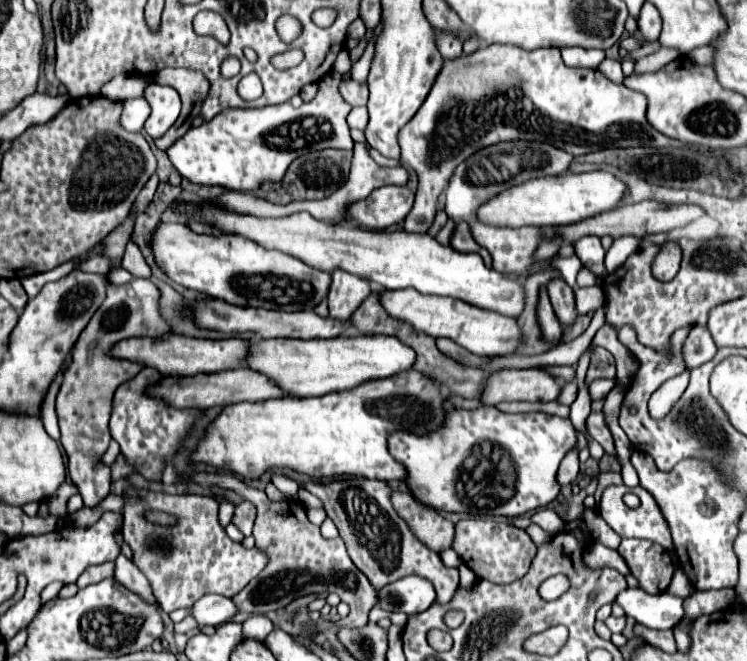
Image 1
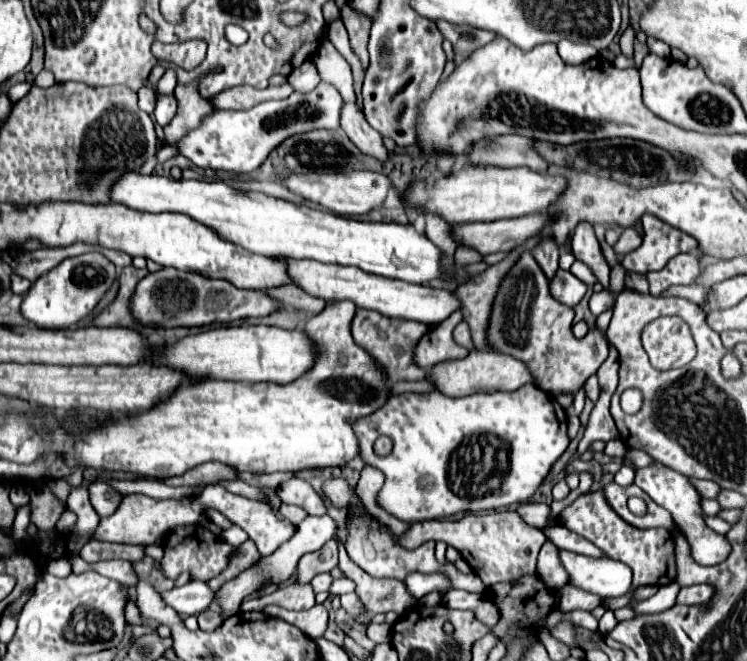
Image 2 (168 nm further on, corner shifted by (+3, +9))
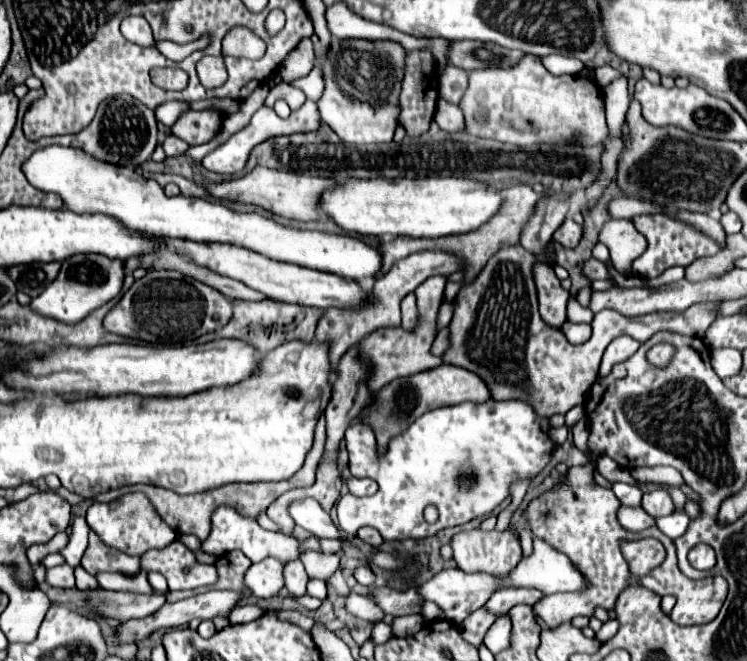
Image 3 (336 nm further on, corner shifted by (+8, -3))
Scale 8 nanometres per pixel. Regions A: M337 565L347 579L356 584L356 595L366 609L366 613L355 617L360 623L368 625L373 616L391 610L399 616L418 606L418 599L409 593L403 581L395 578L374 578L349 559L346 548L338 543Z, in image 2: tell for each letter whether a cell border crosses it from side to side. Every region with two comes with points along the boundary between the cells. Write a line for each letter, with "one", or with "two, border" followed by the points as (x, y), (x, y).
A: one

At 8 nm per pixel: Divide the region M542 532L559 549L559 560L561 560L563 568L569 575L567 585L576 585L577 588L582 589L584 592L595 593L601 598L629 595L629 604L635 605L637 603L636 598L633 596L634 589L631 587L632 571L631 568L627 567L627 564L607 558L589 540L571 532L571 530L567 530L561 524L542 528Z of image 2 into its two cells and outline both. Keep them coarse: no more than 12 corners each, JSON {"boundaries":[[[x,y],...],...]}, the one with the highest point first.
{"boundaries":[[[561,524],[542,528],[558,549],[592,558],[607,557],[599,548]],[[558,550],[569,582],[601,598],[629,595],[632,571],[612,558]]]}

